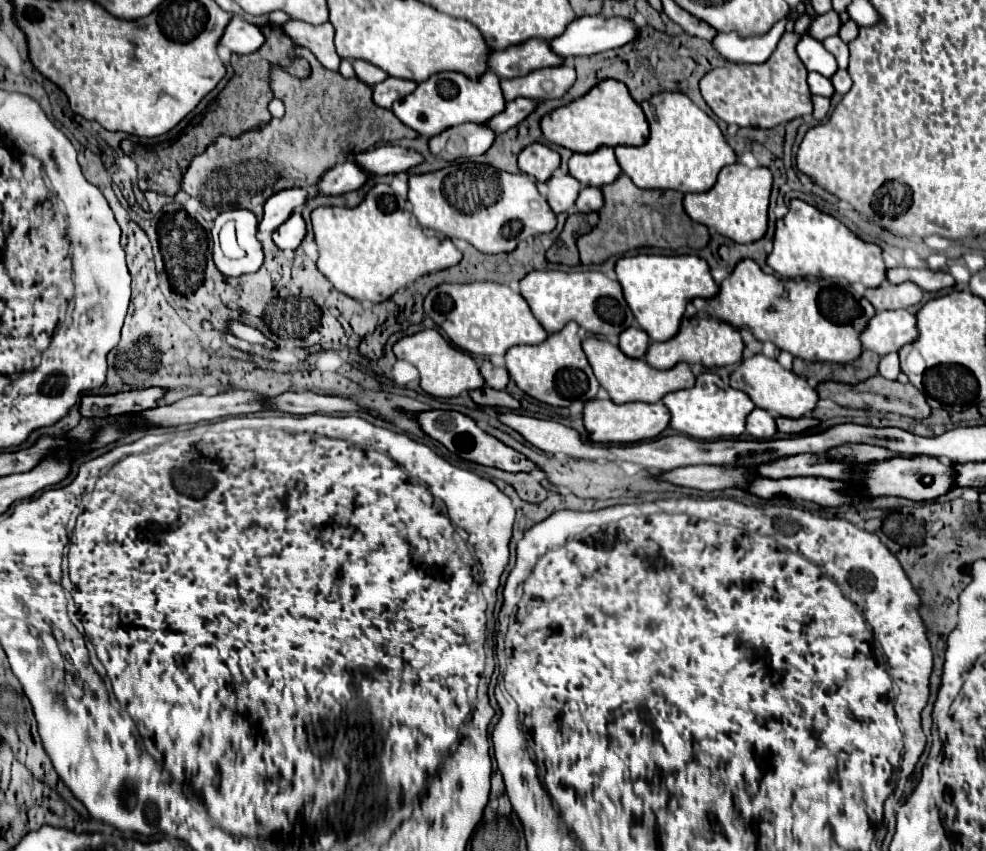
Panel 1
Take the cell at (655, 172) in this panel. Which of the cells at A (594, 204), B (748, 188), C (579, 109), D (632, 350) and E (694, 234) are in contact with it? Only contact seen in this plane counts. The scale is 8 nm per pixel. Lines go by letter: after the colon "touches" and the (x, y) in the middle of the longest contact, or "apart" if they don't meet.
A: apart
B: touches (714, 183)
C: touches (649, 131)
D: apart
E: touches (649, 188)

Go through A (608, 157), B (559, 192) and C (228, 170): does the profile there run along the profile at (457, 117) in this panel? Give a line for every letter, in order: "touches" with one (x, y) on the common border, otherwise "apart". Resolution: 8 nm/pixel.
A: apart
B: apart
C: touches (404, 122)

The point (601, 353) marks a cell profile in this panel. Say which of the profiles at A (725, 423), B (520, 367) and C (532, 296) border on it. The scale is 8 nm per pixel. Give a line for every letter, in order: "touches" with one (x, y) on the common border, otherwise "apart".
A: touches (680, 389)
B: touches (589, 362)
C: touches (596, 335)

